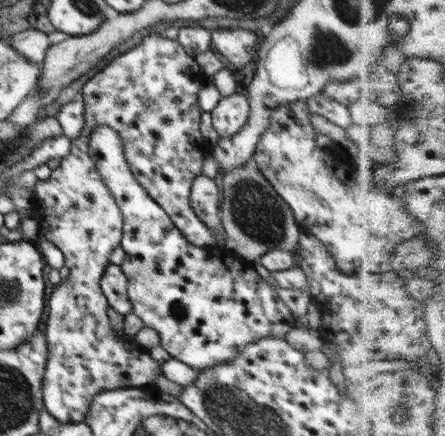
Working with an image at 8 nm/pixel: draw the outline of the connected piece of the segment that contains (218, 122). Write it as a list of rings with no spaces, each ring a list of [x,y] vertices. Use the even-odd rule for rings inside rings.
[[[241,92],[222,96],[221,101],[210,113],[212,114],[212,125],[219,133],[219,137],[228,138],[237,132],[241,132],[243,125],[249,119],[249,99]]]

